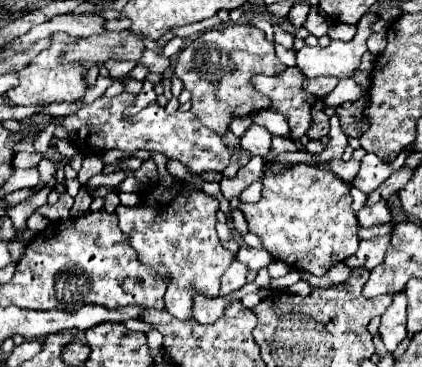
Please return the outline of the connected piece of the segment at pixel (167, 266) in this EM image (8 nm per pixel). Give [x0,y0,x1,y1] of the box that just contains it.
[116,180,236,320]

